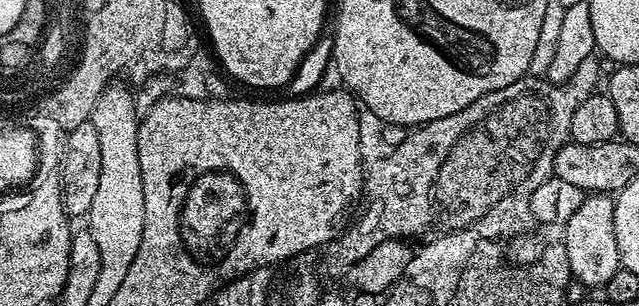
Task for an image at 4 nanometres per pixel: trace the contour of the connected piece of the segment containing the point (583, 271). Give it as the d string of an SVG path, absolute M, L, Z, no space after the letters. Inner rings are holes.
M589 194L583 199L580 208L573 212L562 229L562 253L566 256L572 279L589 288L602 289L613 273L619 270L619 253L617 252L616 233L613 232L614 199L610 195Z

